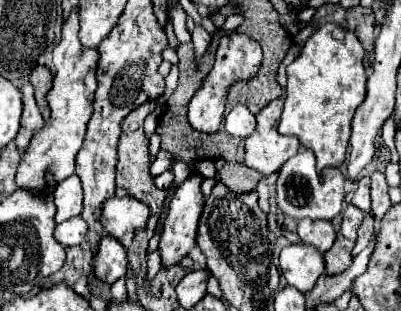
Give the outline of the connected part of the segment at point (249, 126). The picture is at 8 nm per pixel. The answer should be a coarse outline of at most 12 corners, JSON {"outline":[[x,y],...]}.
{"outline":[[244,104],[226,114],[230,136],[248,138],[256,116]]}

